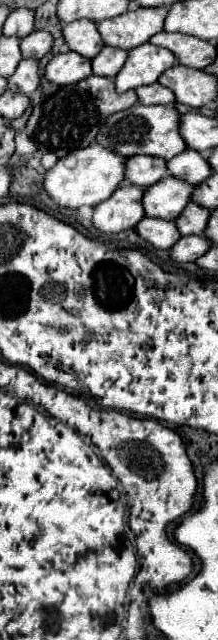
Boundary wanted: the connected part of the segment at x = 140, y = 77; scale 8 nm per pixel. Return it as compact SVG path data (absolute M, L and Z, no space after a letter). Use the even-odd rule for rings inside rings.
M149 42L129 50L125 66L115 76L117 92L127 92L145 84L155 84L161 72L175 66L175 62L177 58L171 50L153 46Z

